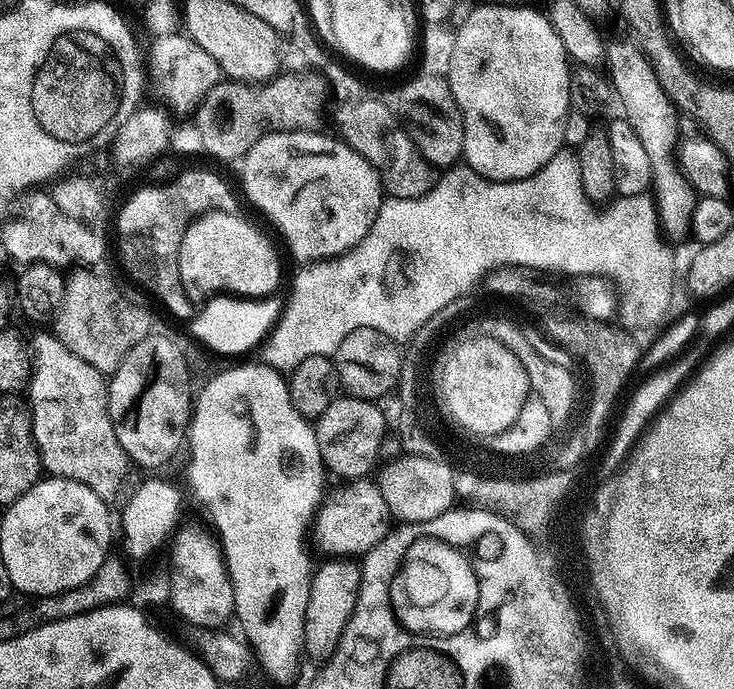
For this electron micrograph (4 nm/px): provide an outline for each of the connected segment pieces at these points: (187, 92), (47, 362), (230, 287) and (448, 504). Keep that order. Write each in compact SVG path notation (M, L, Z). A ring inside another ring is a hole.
M176 35L155 37L151 41L153 44L146 48L146 80L165 109L173 108L178 115L184 116L187 112L188 115L195 113L205 94L221 83L222 73L218 62L214 62L214 58L210 58L210 54L206 54L206 50L202 50L191 36Z
M51 331L32 338L30 348L34 353L34 371L26 395L32 399L32 433L43 471L82 482L98 498L112 502L128 476L130 461L126 450L122 450L122 442L118 442L118 434L114 434L114 422L108 413L105 373L70 354Z
M205 212L193 220L182 238L178 266L182 286L194 302L204 302L213 294L231 294L233 297L261 298L271 297L280 284L280 260L276 248L248 220L231 212Z
M401 454L394 460L381 463L378 468L379 472L380 477L375 477L374 483L379 486L382 498L386 498L389 517L396 519L397 516L397 521L405 524L417 524L418 522L426 522L430 518L438 518L443 512L449 511L457 499L456 493L451 489L448 469L443 468L439 460L434 457L426 457L423 454ZM434 485L438 487L436 492L432 492ZM434 494L438 498L451 498L451 500L428 500L426 502L426 498L434 498Z

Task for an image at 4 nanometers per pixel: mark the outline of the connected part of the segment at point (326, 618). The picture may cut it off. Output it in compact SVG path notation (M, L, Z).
M334 558L315 569L312 573L310 598L306 602L306 618L304 619L304 651L303 655L317 660L317 665L328 663L330 657L338 650L338 642L342 638L342 630L346 630L346 622L356 605L356 594L360 589L360 569L355 563L344 558Z

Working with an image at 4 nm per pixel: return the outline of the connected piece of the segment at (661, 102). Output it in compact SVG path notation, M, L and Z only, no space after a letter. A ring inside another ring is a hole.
M609 43L606 48L607 68L612 75L612 88L616 91L621 106L624 107L623 119L628 120L630 126L634 126L634 134L638 134L638 139L641 140L642 147L646 149L646 155L650 158L650 196L656 208L659 231L672 240L687 237L692 227L692 211L698 193L681 172L678 163L678 141L681 139L678 109L671 98L663 92L654 70L635 43Z

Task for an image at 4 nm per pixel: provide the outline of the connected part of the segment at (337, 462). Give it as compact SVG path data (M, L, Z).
M347 394L337 395L336 399L330 402L330 406L326 406L326 410L322 410L322 414L317 416L314 421L316 429L316 441L318 442L318 450L320 457L324 463L325 469L329 473L332 472L344 482L365 479L369 475L368 471L377 467L380 460L380 446L382 438L386 431L386 419L379 403L371 400L363 400L357 396Z

